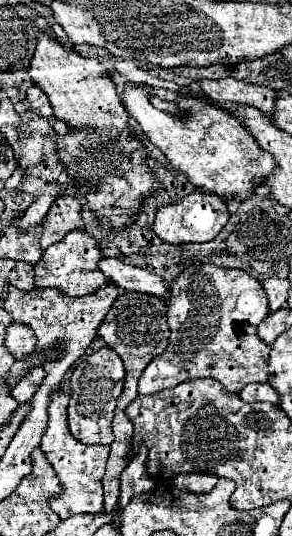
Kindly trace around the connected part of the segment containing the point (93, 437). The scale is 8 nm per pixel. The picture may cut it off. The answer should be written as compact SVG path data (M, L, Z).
M109 346L95 350L89 358L77 364L71 376L71 400L69 400L67 412L69 412L69 430L79 442L83 444L113 442L111 420L113 420L117 398L123 392L123 378L125 378L123 362Z

